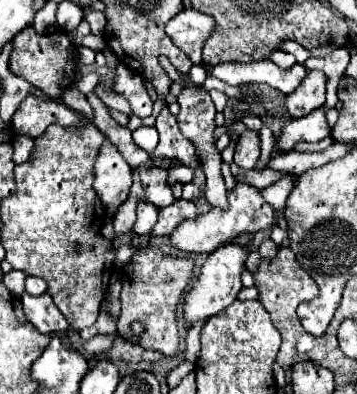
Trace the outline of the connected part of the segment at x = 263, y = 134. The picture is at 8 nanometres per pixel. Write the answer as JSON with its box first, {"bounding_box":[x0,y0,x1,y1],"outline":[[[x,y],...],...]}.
{"bounding_box":[255,126,275,170],"outline":[[[263,126],[260,131],[260,142],[261,155],[257,165],[255,166],[255,169],[257,170],[262,170],[267,166],[267,162],[269,161],[270,154],[275,142],[275,137],[273,137],[272,131],[266,126]]]}

